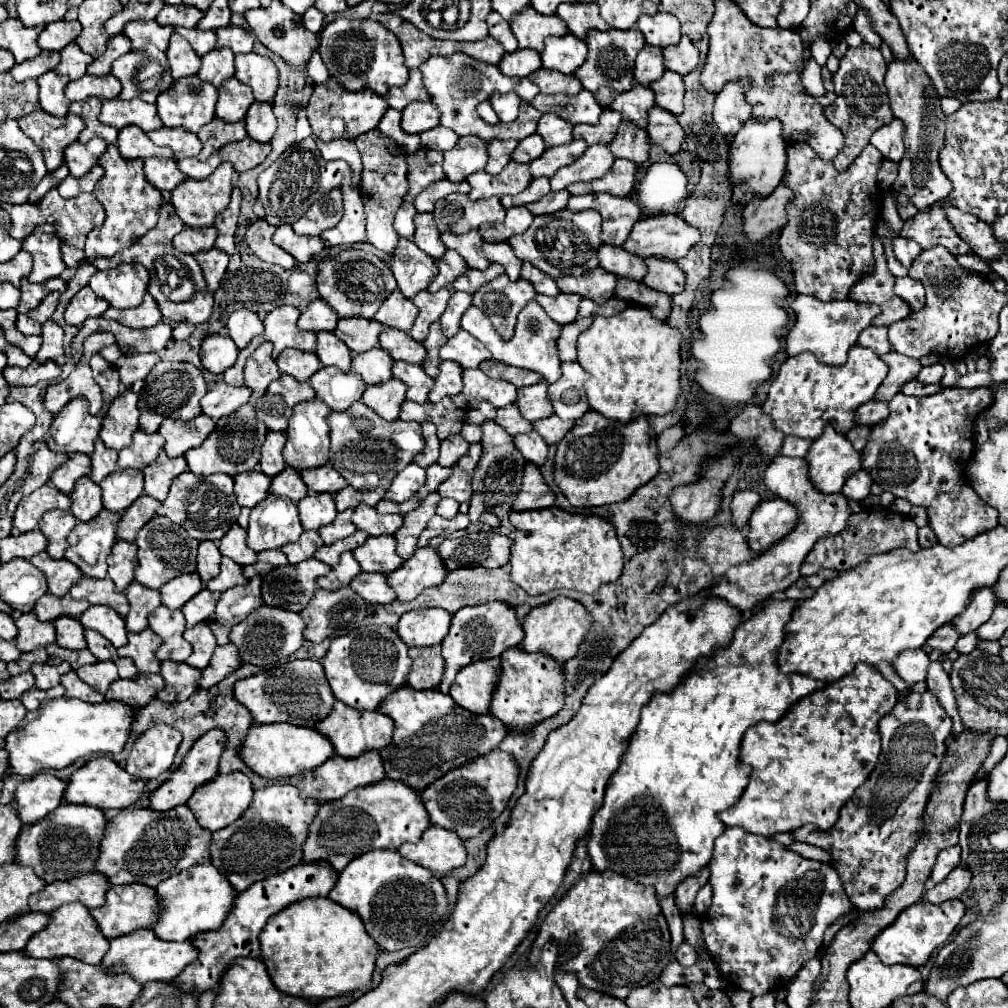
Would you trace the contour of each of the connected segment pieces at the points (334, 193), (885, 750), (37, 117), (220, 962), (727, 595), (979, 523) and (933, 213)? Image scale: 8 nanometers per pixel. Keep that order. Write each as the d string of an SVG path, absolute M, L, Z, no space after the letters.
M335 188L325 194L321 200L313 202L313 206L293 224L293 230L301 236L321 236L323 230L333 228L343 216L341 190Z
M931 692L907 694L895 708L915 710L907 710L905 720L895 710L881 720L879 732L883 746L877 768L841 808L837 824L825 832L813 824L805 824L793 832L799 842L815 844L833 856L831 864L859 912L881 908L885 898L905 880L905 858L915 844L913 836L921 830L921 814L945 752L945 740L951 734L951 718Z
M37 110L29 116L23 116L19 120L19 128L43 152L47 168L55 170L63 164L63 150L77 140L85 124L79 116L67 114L63 118L57 118L53 114Z
M321 860L321 862L297 864L281 872L281 876L269 876L269 880L261 880L261 884L253 884L245 892L239 892L235 898L235 910L229 912L223 926L211 932L203 932L193 938L193 944L197 946L199 956L195 964L189 964L189 968L185 968L181 976L177 976L175 982L181 984L185 990L193 990L193 992L205 992L205 990L219 988L221 976L227 972L227 968L231 966L235 958L241 958L241 956L259 958L261 956L259 934L273 914L281 912L289 904L303 900L303 898L327 896L335 888L337 876L339 876L337 870L333 870L333 866Z
M789 456L773 458L773 462L767 466L767 472L765 472L765 484L779 498L785 498L791 504L795 504L795 508L799 510L799 524L789 536L779 540L771 550L767 550L765 554L761 554L749 562L743 562L739 566L731 568L727 572L725 580L711 588L713 596L725 598L727 602L731 602L733 606L739 606L741 610L751 610L757 600L765 600L777 592L785 592L799 578L799 566L801 566L803 558L807 556L807 552L813 548L813 544L819 538L841 532L847 526L849 516L853 514L853 512L849 512L847 498L841 492L823 494L821 490L815 488L815 484L809 480L809 466L803 458L789 458Z
M943 388L941 392L923 398L915 398L899 392L889 402L889 410L891 410L889 418L873 426L871 440L863 450L863 468L871 474L871 478L885 492L905 498L915 506L925 506L929 515L928 523L935 530L937 540L947 548L955 548L965 540L971 540L973 536L997 526L997 512L989 504L985 504L965 480L965 466L975 452L973 422L979 416L979 412L989 408L993 402L995 402L993 390L989 388L971 388L971 390Z
M937 204L937 208L929 208L929 212L917 212L917 216L909 218L909 220L907 220L907 226L903 224L903 228L901 228L901 236L915 240L921 248L931 248L931 246L941 244L941 246L945 246L949 252L953 252L955 256L972 253L969 244L967 244L965 240L961 240L961 236L957 236L957 234L953 232L953 224L949 224L949 220L945 220L945 212L941 212L941 204Z

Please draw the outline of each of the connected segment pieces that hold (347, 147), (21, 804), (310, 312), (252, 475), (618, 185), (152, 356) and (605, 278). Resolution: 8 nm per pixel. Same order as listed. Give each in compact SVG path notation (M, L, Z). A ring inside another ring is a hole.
M317 140L317 148L325 160L345 160L353 170L353 186L359 188L359 174L361 174L361 154L357 152L357 146L353 140L331 140L323 142Z
M37 774L21 782L15 790L15 810L23 824L43 820L49 812L63 804L67 782L53 774Z
M313 300L307 306L307 310L301 312L297 326L301 330L311 330L311 332L321 332L321 330L333 332L337 320L339 320L339 316L333 312L333 308L331 310L327 308L325 300Z
M257 470L237 474L235 476L235 496L237 496L239 506L253 508L261 500L265 500L269 496L269 484L271 484L271 478Z
M617 158L613 168L599 180L575 182L567 188L569 194L589 194L589 192L609 192L613 196L629 196L635 186L637 164Z
M149 352L149 354L133 354L133 356L121 356L117 360L117 370L121 376L121 382L125 386L133 386L133 382L137 380L145 380L147 374L151 372L151 368L159 362L157 352Z
M599 266L595 270L585 272L579 278L573 276L557 278L557 286L561 292L575 292L593 298L595 302L605 302L609 300L609 296L613 296L613 288L617 286L617 276L611 276L611 272L605 272Z

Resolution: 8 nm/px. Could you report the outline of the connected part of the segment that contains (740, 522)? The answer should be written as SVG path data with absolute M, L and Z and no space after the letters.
M739 490L739 492L735 492L733 502L731 502L735 528L741 528L741 526L745 526L749 522L753 510L761 504L761 500L763 498L755 490Z

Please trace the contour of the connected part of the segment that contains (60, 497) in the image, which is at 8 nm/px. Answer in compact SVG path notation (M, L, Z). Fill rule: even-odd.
M45 484L33 494L25 496L13 516L13 528L19 532L31 532L37 528L41 516L47 510L71 510L71 496L59 492L55 486Z

